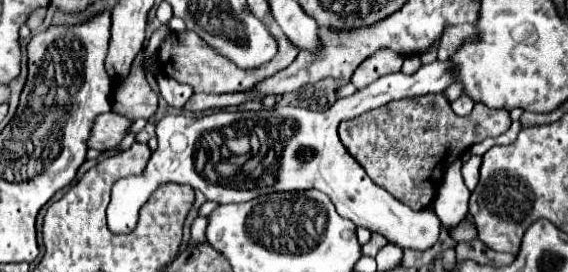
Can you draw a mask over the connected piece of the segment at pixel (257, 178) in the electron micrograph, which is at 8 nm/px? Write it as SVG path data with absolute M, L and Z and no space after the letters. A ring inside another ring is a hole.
M434 61L422 65L412 75L398 71L380 77L352 97L338 99L326 111L310 107L274 107L262 111L218 111L192 119L190 115L166 115L156 125L158 149L152 153L146 171L140 177L126 177L114 183L114 195L108 205L108 227L112 233L128 233L132 229L132 219L138 219L140 207L160 183L192 185L202 191L208 201L218 203L244 203L274 191L318 189L332 199L342 217L356 225L384 235L390 243L402 249L428 251L440 235L442 223L438 215L432 209L412 211L386 189L378 187L340 143L336 129L342 119L360 117L370 109L402 97L442 93L452 83L454 63ZM176 133L184 135L188 141L182 151L170 147L170 137ZM226 151L230 151L228 159Z

